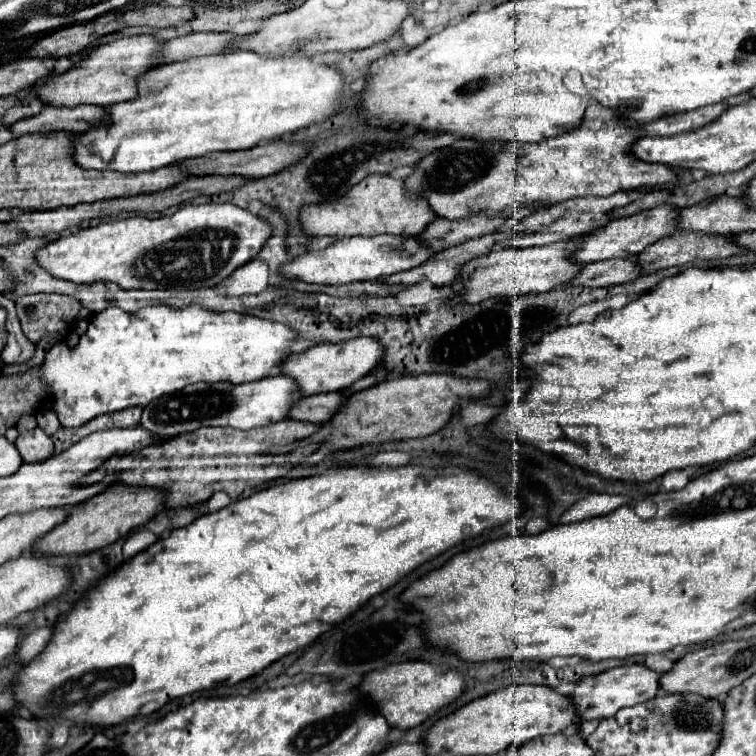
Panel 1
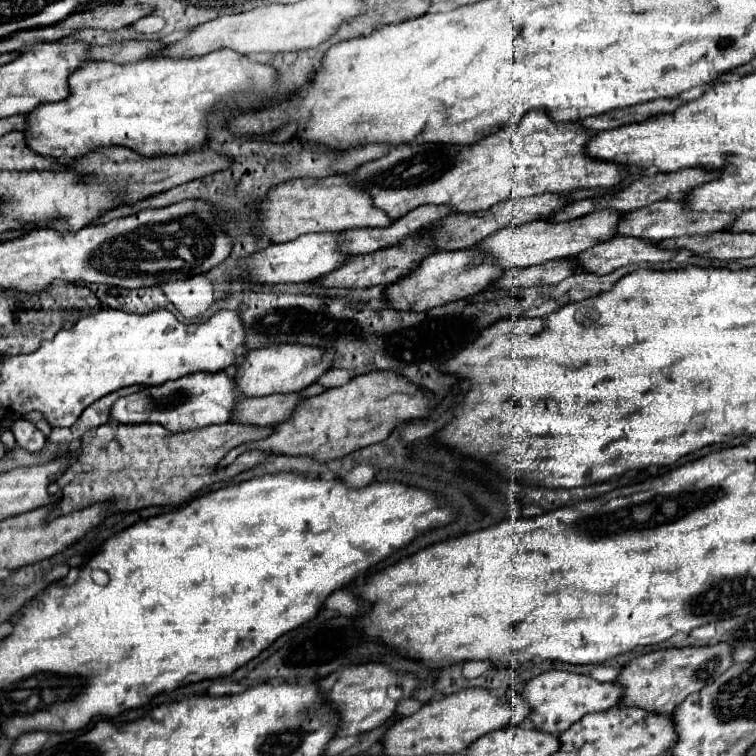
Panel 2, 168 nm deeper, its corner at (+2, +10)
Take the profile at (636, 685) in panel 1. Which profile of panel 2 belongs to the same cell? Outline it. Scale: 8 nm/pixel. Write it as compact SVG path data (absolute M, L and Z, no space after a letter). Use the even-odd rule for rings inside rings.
M563 670L543 672L543 674L531 678L523 690L515 690L515 692L517 692L517 696L527 700L527 704L531 708L529 720L533 722L533 726L537 730L549 732L553 736L559 736L561 732L565 732L571 724L575 724L589 712L601 712L601 710L609 710L609 708L617 706L619 696L621 696L619 686L613 682L601 684L601 682L591 680L589 676L571 674L571 672L563 672Z

